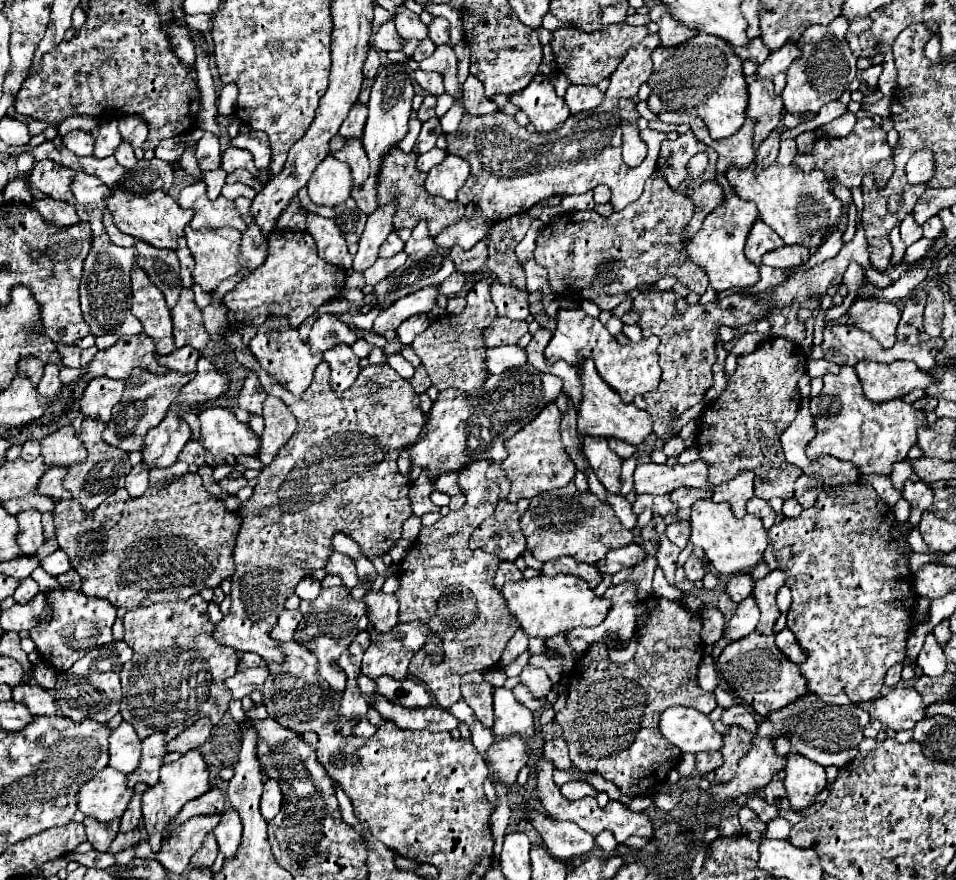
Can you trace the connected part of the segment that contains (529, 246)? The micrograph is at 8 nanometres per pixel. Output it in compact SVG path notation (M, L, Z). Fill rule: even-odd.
M535 219L533 221L533 225L529 227L529 231L527 231L527 235L523 237L523 241L517 245L517 249L515 249L515 255L517 255L517 259L519 259L519 263L527 263L527 259L531 259L533 257L533 249L535 249L535 237L539 235L539 231L543 229L543 223L539 221L539 219Z

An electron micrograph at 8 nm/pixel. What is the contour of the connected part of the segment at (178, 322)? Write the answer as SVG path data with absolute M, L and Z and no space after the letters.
M181 287L179 303L171 309L173 317L173 337L175 347L191 345L193 349L203 349L209 341L209 335L203 329L201 311L193 301L191 287Z

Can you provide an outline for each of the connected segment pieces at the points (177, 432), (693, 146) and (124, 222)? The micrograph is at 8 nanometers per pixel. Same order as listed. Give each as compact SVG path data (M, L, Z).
M173 405L167 417L147 433L145 445L141 449L141 463L147 467L147 471L167 469L177 461L177 455L191 439L189 425L179 419L179 415L187 409L191 409L191 405Z
M691 131L679 135L677 139L663 141L663 147L659 151L659 159L657 159L657 171L667 179L667 183L671 187L675 187L675 191L679 191L681 195L687 195L689 189L689 181L687 181L687 171L685 171L685 163L689 161L691 155L705 151L709 155L709 167L703 173L703 177L699 177L699 185L705 181L715 179L715 161L717 161L717 153L707 147L705 143L697 141L695 135Z
M115 189L107 197L107 209L113 215L113 223L127 235L141 239L153 247L167 247L175 249L177 247L177 237L183 235L185 225L191 221L193 211L181 209L177 201L167 195L165 191L151 191L147 195L135 195L133 191L127 189Z

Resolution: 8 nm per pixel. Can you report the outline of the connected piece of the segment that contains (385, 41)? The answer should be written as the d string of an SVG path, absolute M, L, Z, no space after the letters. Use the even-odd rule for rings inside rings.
M387 21L381 25L381 29L373 35L373 47L383 49L383 51L401 51L403 49L403 39L397 35L393 21Z

